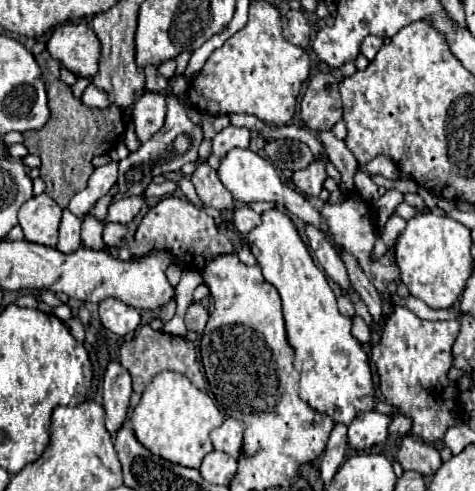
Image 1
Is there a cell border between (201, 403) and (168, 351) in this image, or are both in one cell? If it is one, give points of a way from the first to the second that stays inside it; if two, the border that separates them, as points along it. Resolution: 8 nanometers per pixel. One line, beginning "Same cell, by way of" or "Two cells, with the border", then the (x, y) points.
Two cells, with the border (141, 395), (148, 387), (148, 384), (160, 372), (165, 371), (183, 374), (188, 377), (188, 380), (196, 388), (208, 391)

